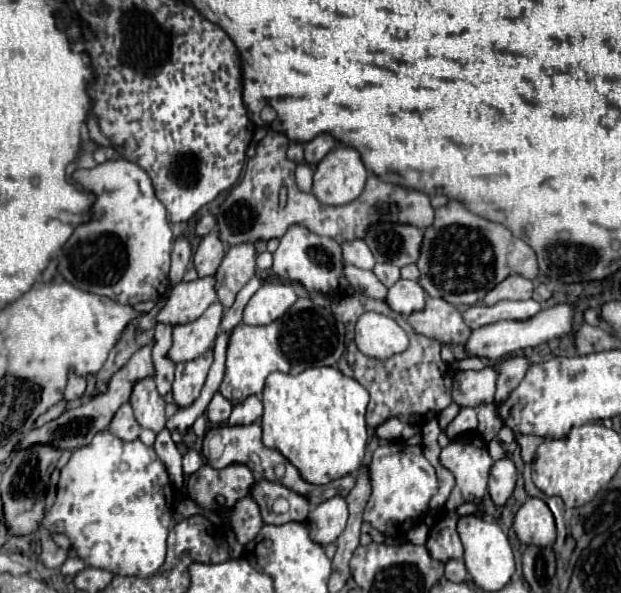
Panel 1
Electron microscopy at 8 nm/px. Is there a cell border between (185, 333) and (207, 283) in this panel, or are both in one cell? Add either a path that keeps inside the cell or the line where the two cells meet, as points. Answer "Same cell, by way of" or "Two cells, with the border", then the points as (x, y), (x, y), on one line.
Two cells, with the border (173, 327), (197, 320), (210, 304), (217, 301)

